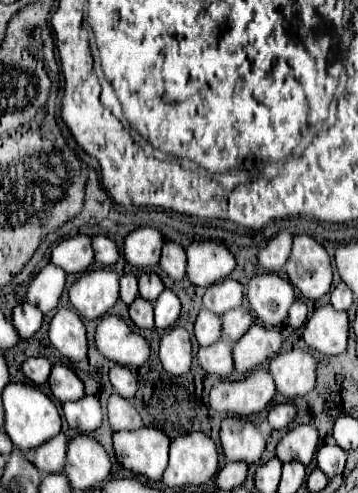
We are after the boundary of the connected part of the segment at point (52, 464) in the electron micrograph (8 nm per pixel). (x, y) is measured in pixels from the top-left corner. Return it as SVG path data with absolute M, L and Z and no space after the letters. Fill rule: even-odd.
M59 433L47 445L41 445L39 449L29 449L23 453L29 463L33 463L39 473L61 473L63 461L67 459L67 437Z

